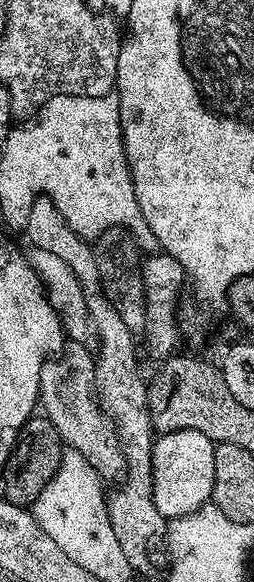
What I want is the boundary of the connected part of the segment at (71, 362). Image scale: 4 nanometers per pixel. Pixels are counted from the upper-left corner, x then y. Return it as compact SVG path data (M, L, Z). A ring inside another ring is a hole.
M67 340L62 352L43 363L39 404L42 415L57 426L57 434L64 445L81 453L85 462L89 462L89 466L93 466L104 481L111 482L115 475L116 479L124 471L119 438L99 404L99 397L95 395L95 357L88 345Z

